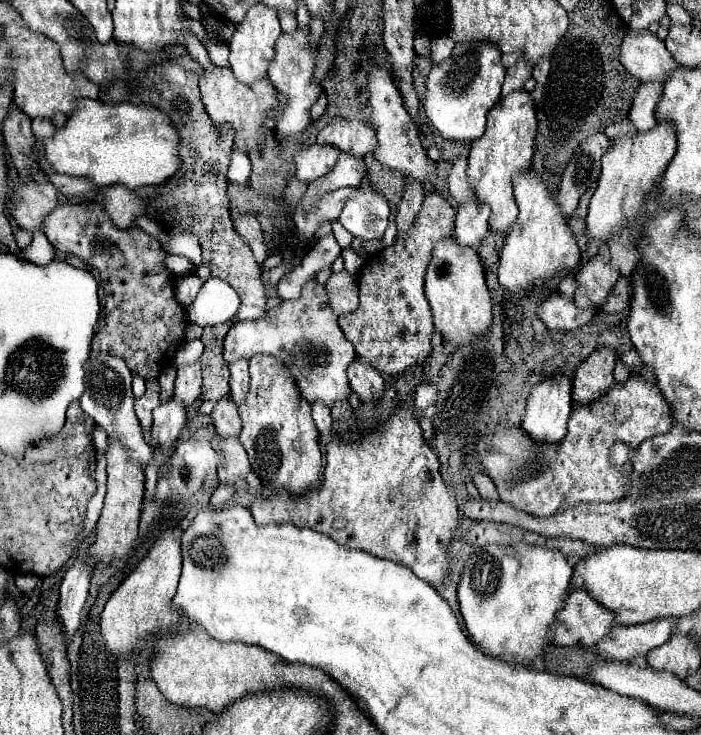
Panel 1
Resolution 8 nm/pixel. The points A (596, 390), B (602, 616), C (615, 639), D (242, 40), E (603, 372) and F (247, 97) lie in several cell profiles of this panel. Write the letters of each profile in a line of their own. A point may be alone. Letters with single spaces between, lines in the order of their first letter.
A E
B
C
D
F

